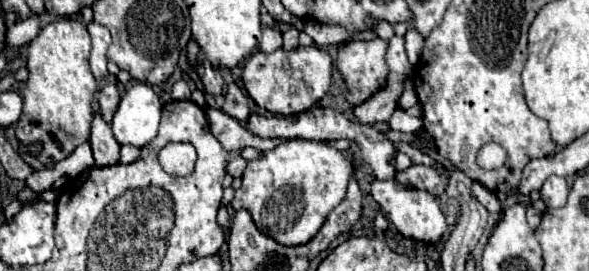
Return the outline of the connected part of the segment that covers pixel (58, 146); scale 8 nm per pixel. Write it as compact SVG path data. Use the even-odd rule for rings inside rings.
M73 17L51 21L29 43L29 79L23 89L23 113L17 123L17 137L21 143L43 143L37 159L45 163L45 167L53 167L57 161L69 157L75 147L89 139L93 119L91 101L97 91L95 77L89 69L89 53L91 39L87 27Z

